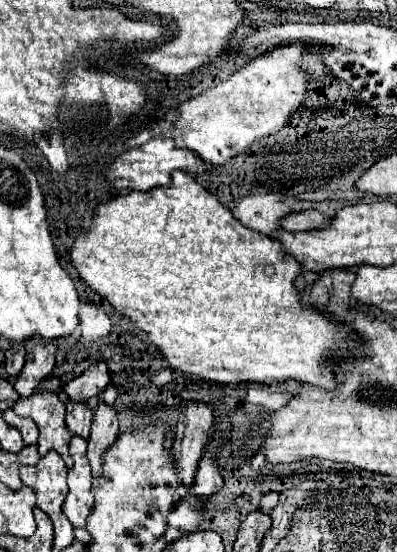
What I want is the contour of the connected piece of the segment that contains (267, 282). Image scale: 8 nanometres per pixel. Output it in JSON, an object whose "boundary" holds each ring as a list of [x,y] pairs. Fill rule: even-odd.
{"boundary":[[[174,170],[170,176],[170,184],[168,186],[158,186],[152,188],[148,192],[128,192],[128,194],[120,194],[116,198],[112,198],[110,202],[104,202],[96,208],[96,214],[92,216],[92,222],[88,228],[78,230],[76,240],[70,246],[70,258],[74,268],[78,270],[80,278],[96,292],[100,294],[106,302],[110,302],[114,306],[114,310],[126,318],[130,318],[130,322],[134,326],[138,326],[144,334],[148,334],[150,342],[162,352],[162,356],[168,360],[170,368],[186,372],[186,374],[194,374],[212,382],[260,382],[260,384],[274,384],[274,382],[286,382],[286,380],[296,380],[296,382],[306,382],[318,386],[320,388],[334,388],[334,374],[330,370],[328,364],[328,356],[332,352],[346,352],[346,350],[356,350],[356,336],[352,336],[348,332],[346,326],[338,326],[332,320],[328,320],[322,312],[314,312],[310,306],[306,306],[302,302],[300,292],[294,288],[294,280],[296,276],[302,274],[302,270],[298,270],[300,266],[296,264],[294,258],[290,258],[282,244],[256,232],[250,230],[246,226],[242,226],[228,208],[224,208],[218,198],[214,194],[210,194],[208,190],[204,190],[196,178],[188,176],[182,170]]]}

